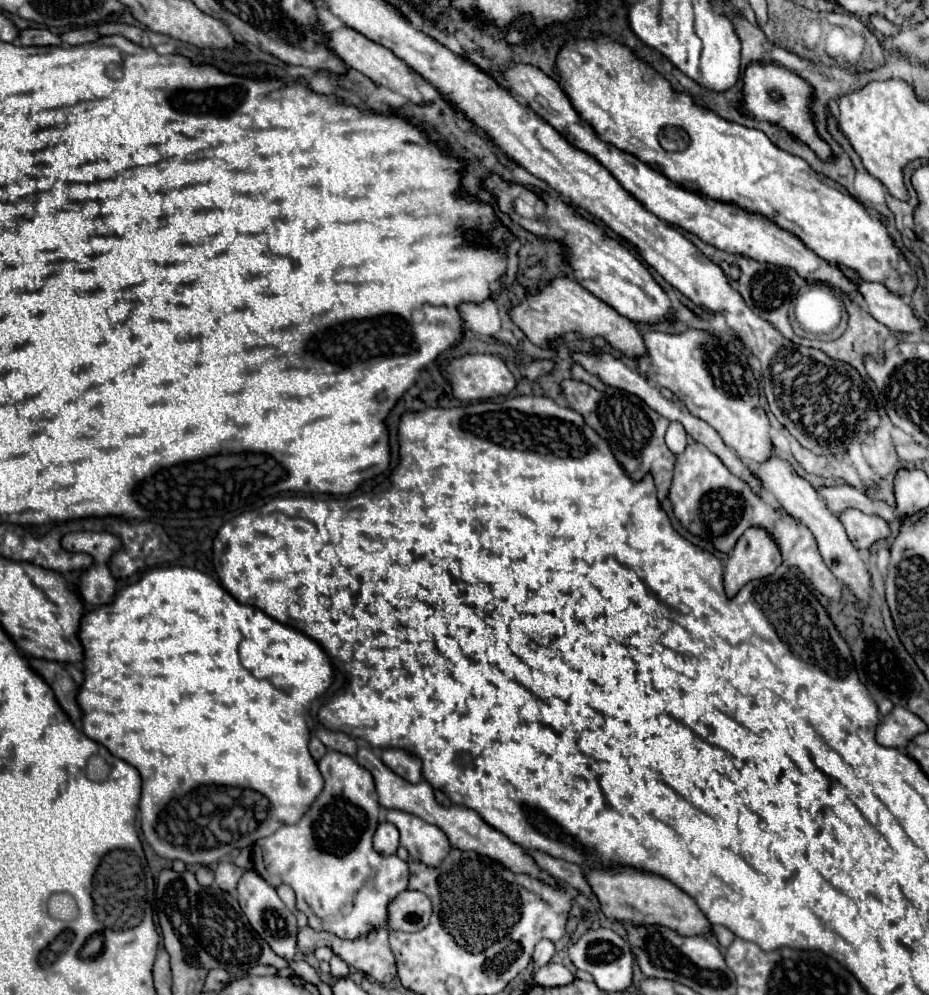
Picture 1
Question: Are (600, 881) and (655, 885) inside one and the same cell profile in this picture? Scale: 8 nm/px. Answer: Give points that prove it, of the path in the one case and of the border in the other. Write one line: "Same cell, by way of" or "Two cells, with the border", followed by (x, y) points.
Same cell, by way of (627, 879)

